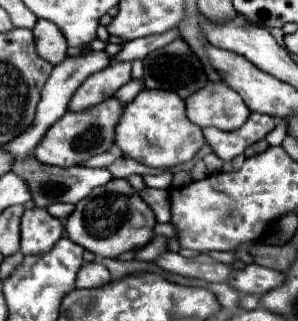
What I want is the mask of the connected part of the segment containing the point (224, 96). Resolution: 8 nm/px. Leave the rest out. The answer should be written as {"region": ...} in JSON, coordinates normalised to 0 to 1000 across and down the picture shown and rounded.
{"region":[[[748,252],[695,259],[681,277],[628,302],[621,321],[634,377],[668,396],[728,396],[775,408],[809,396],[842,358],[802,290],[762,271]]]}

